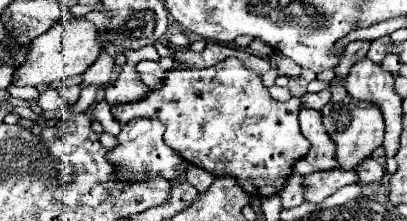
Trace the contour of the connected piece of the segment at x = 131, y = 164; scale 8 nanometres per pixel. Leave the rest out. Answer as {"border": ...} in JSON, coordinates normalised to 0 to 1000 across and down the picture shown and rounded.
{"border":[[[324,538],[314,548],[295,602],[290,602],[290,656],[265,683],[265,729],[275,756],[285,756],[285,801],[305,810],[334,810],[334,792],[393,792],[403,810],[432,810],[447,792],[462,756],[462,738],[418,665],[408,665],[403,629],[403,566],[383,538]]]}

